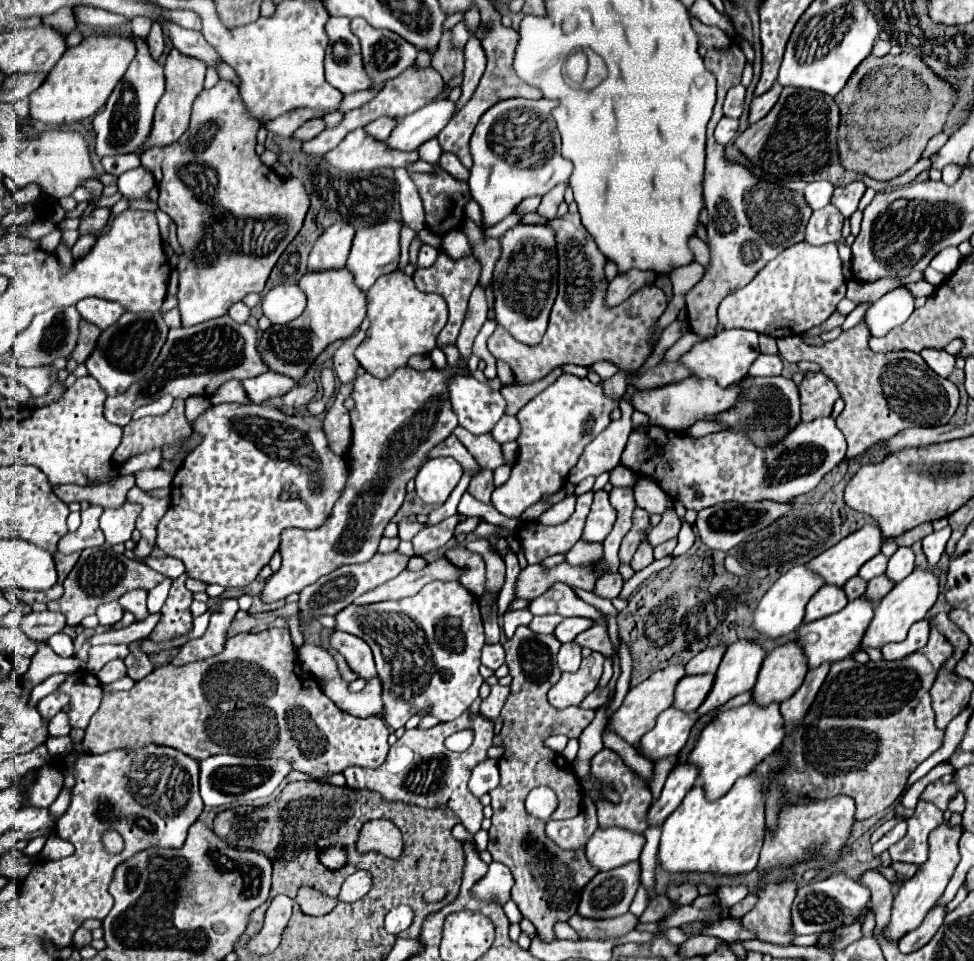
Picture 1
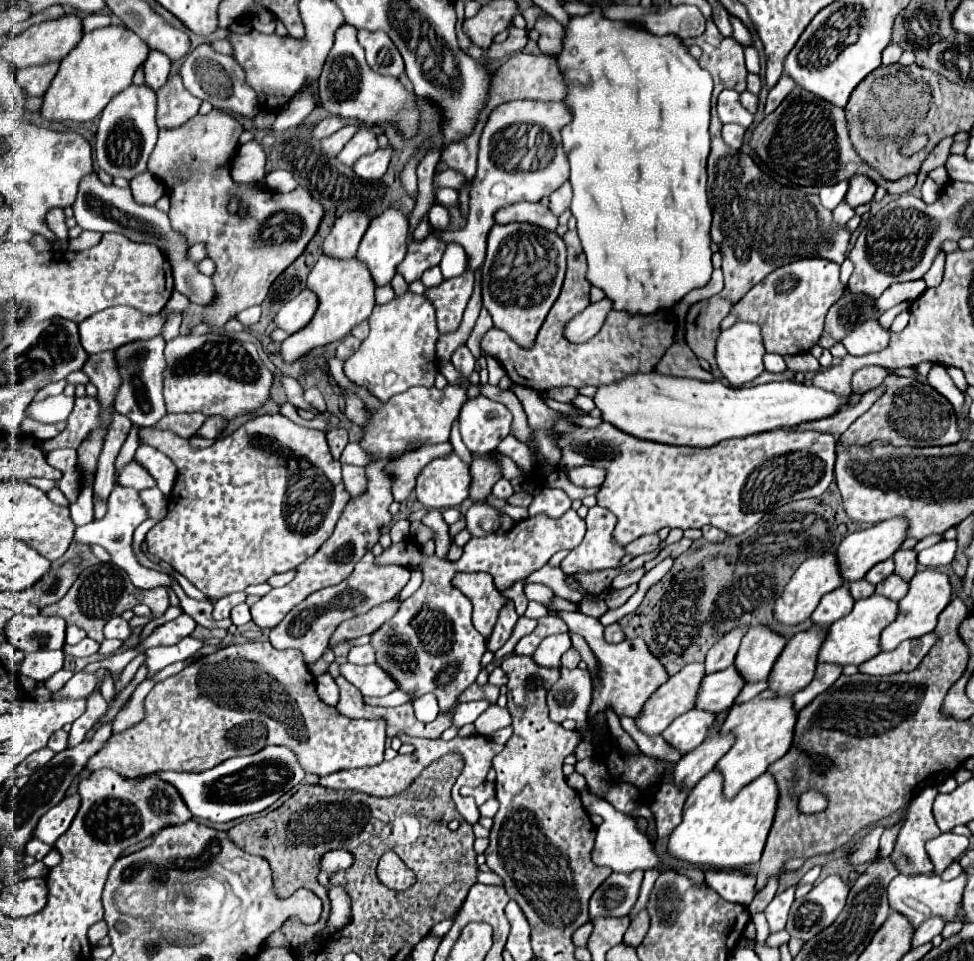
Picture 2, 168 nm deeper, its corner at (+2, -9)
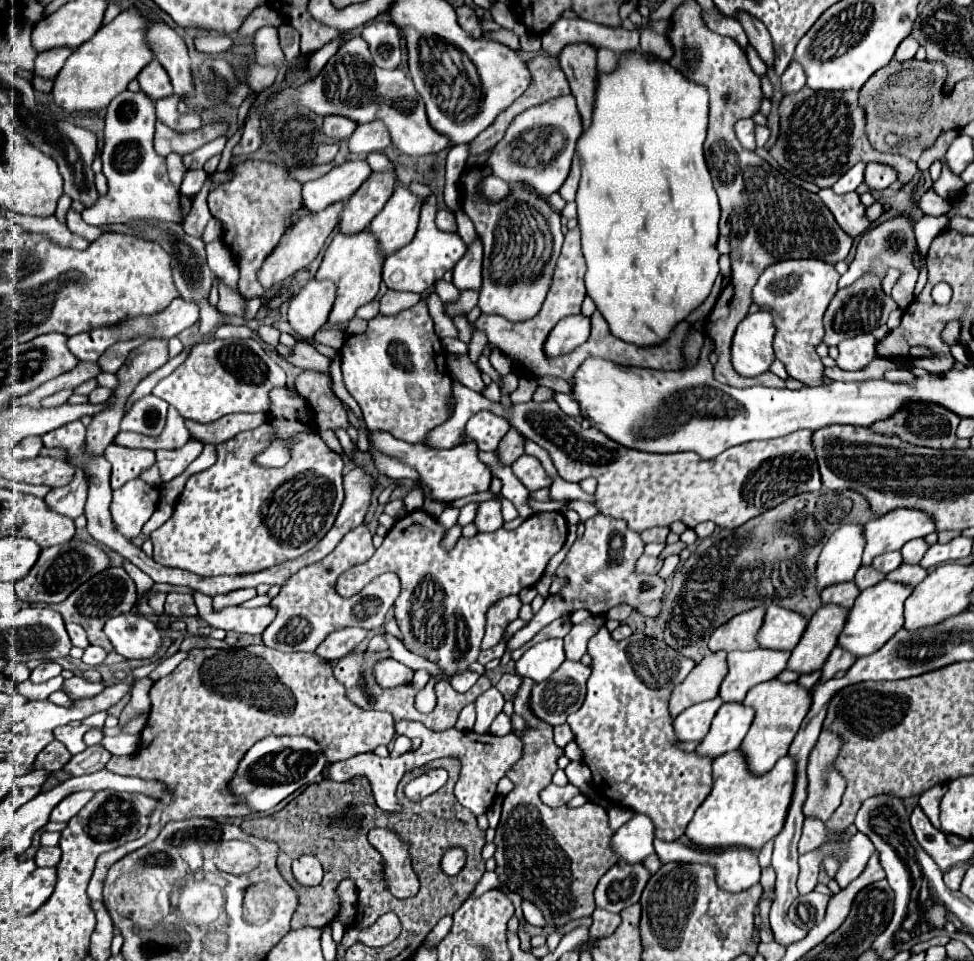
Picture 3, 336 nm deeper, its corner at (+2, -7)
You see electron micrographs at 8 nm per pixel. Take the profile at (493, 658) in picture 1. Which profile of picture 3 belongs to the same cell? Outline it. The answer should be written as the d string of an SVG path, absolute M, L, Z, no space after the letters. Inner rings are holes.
M505 673L495 687L503 693L505 699L513 699L515 693L517 693L517 689L519 689L519 683L521 683L519 675L509 675L509 673Z

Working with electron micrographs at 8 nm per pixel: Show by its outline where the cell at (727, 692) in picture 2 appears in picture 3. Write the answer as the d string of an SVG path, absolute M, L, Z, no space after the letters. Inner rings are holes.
M731 651L727 655L729 671L721 683L719 697L725 703L741 703L747 691L763 681L775 679L787 665L789 653L787 651Z

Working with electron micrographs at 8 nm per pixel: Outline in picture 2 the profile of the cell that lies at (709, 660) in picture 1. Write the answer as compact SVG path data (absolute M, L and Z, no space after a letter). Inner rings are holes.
M735 627L735 629L731 629L727 633L727 637L721 637L709 649L707 659L705 659L707 673L715 673L715 671L721 671L721 669L727 669L729 665L733 665L737 649L739 649L739 643L741 643L745 633L747 633L747 627Z

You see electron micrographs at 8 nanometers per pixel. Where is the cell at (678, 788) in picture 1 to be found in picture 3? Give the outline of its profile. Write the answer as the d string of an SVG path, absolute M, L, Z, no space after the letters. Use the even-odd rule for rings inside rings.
M723 703L717 711L709 733L697 745L695 753L699 757L717 759L729 751L739 749L743 735L747 735L747 727L751 725L753 709L743 707L741 703Z

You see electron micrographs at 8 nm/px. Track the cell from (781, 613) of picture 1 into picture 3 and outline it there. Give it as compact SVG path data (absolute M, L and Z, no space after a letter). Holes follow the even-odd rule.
M843 525L829 537L815 569L819 591L833 583L853 581L853 575L861 567L863 543L863 527L859 525Z

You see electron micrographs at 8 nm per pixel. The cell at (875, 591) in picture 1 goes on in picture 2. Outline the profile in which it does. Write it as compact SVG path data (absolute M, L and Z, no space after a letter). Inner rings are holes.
M889 575L885 581L881 581L879 585L877 585L877 593L879 595L885 595L885 597L891 597L891 599L895 599L895 601L901 601L905 595L907 595L907 591L909 591L909 581L905 581L905 579L901 579L899 575Z

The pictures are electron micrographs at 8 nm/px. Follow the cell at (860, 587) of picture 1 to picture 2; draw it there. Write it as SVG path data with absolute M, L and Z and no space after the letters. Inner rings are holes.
M865 579L851 581L851 583L849 583L849 589L851 589L853 599L863 599L863 597L869 597L869 595L875 593L875 585L871 585L871 583L865 581Z

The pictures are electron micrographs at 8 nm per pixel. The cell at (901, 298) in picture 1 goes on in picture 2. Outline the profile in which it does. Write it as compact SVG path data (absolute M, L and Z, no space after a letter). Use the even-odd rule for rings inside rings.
M867 321L867 325L853 329L841 343L849 355L867 355L885 349L889 335L891 331L881 329L879 321Z

